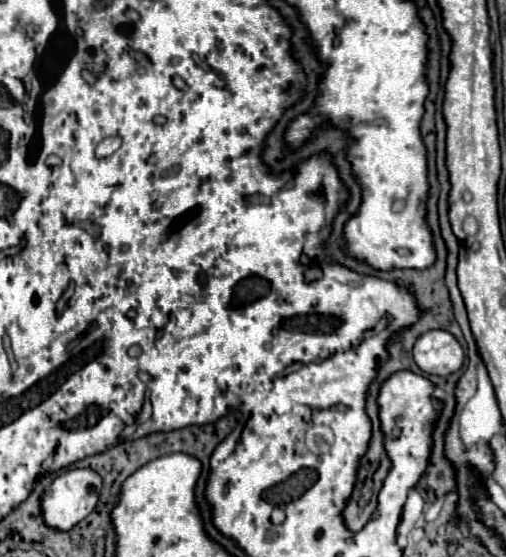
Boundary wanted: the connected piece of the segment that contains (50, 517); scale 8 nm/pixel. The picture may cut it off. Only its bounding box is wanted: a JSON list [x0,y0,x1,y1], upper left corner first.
[43,468,101,530]

